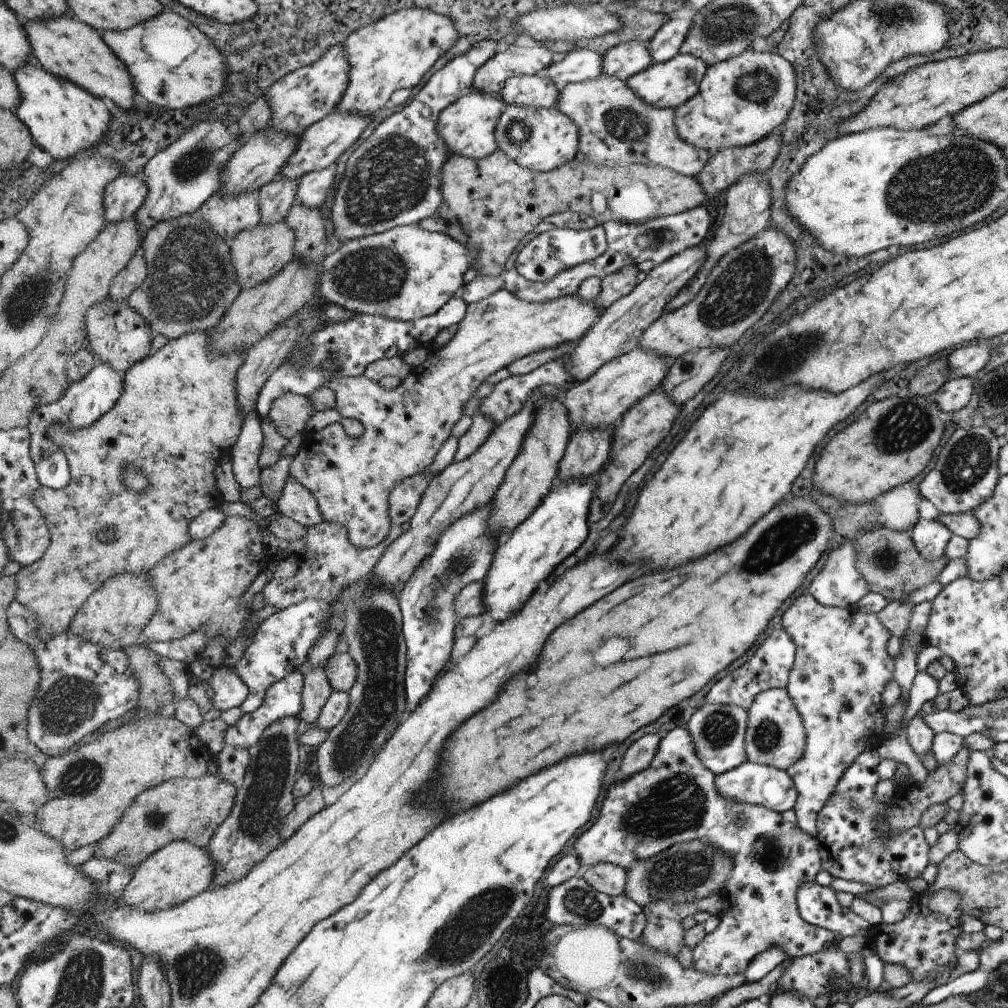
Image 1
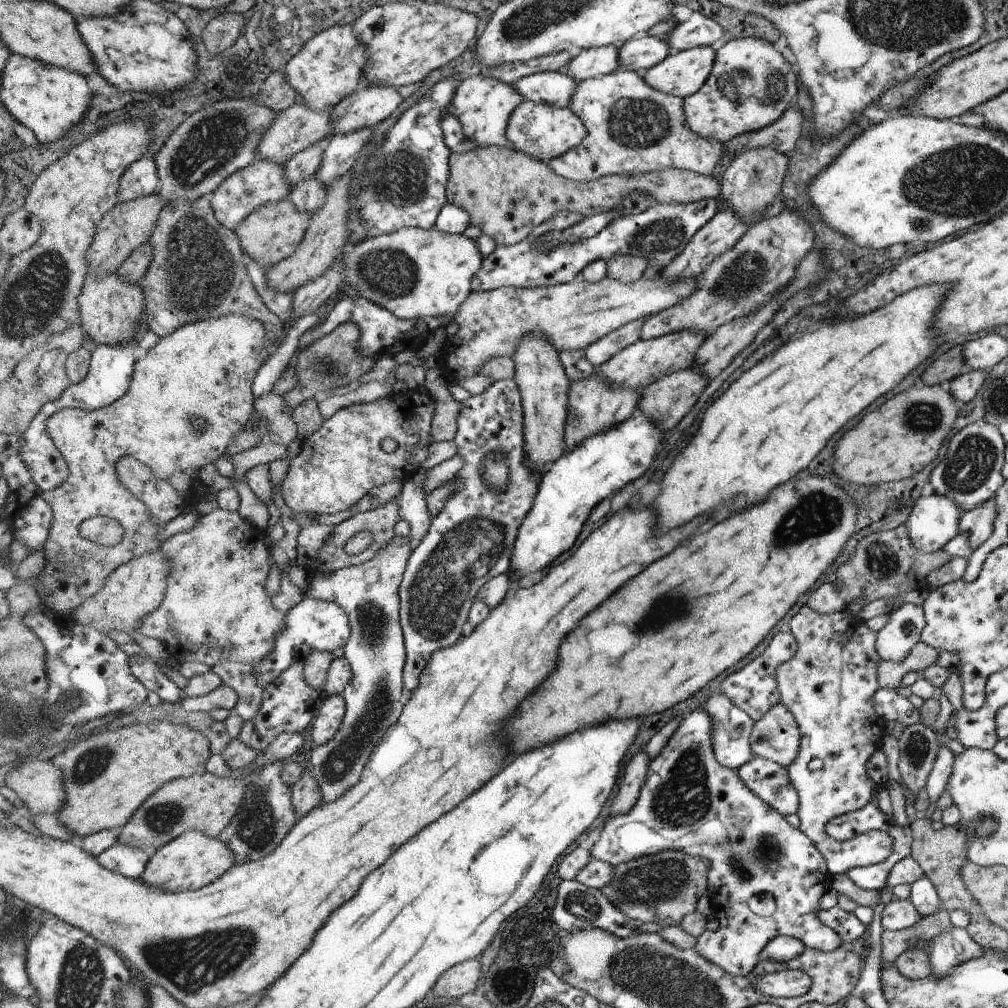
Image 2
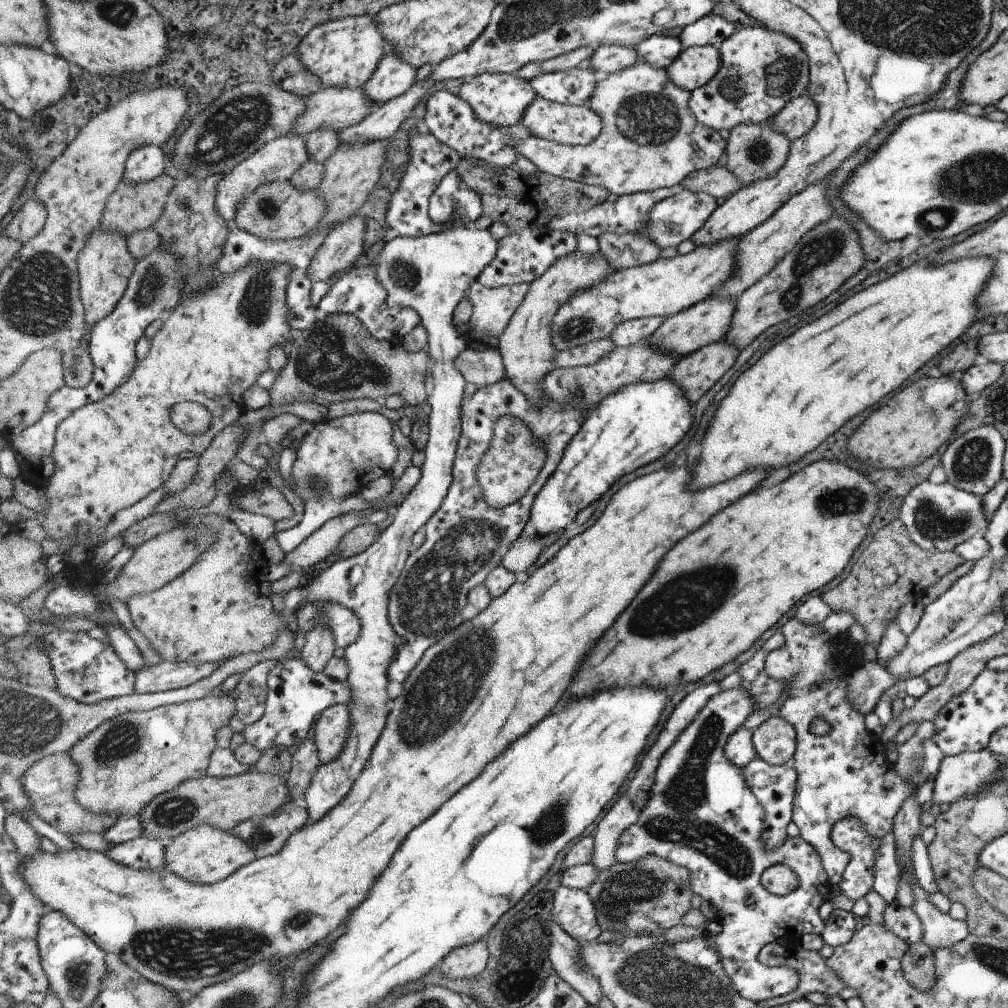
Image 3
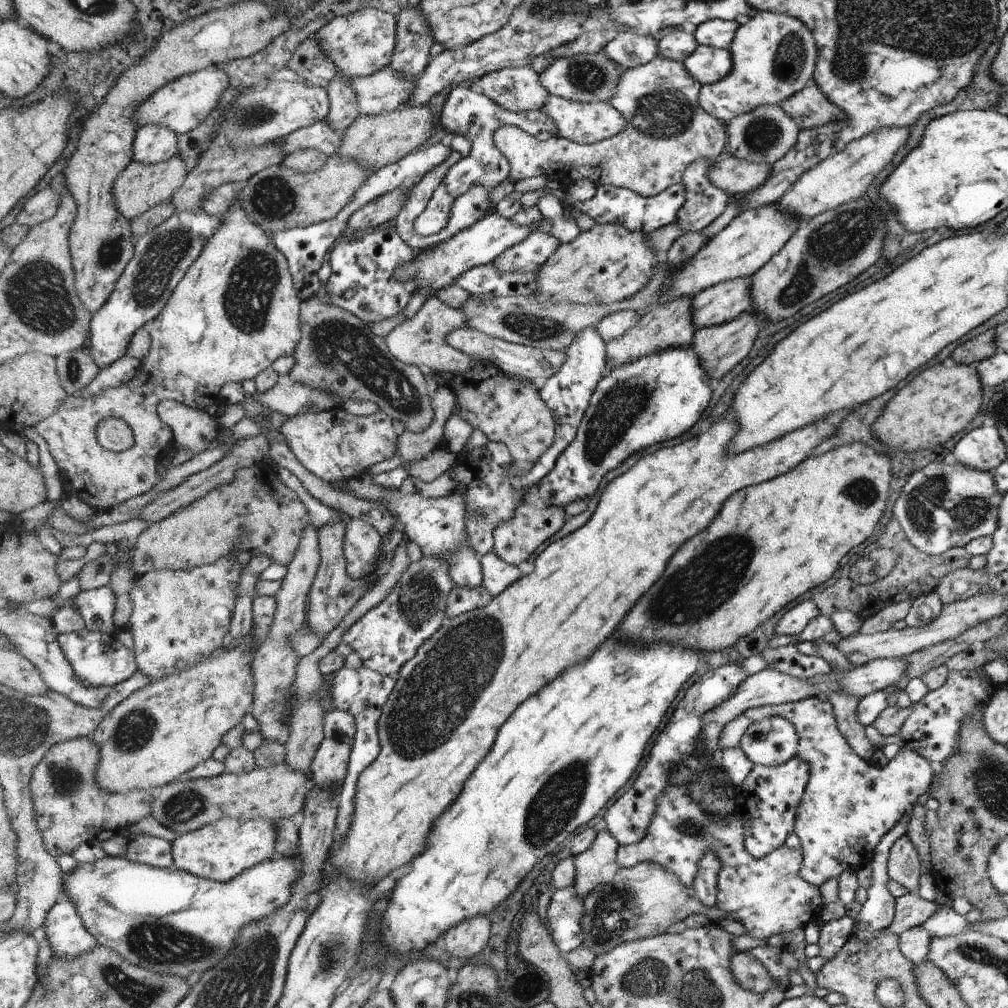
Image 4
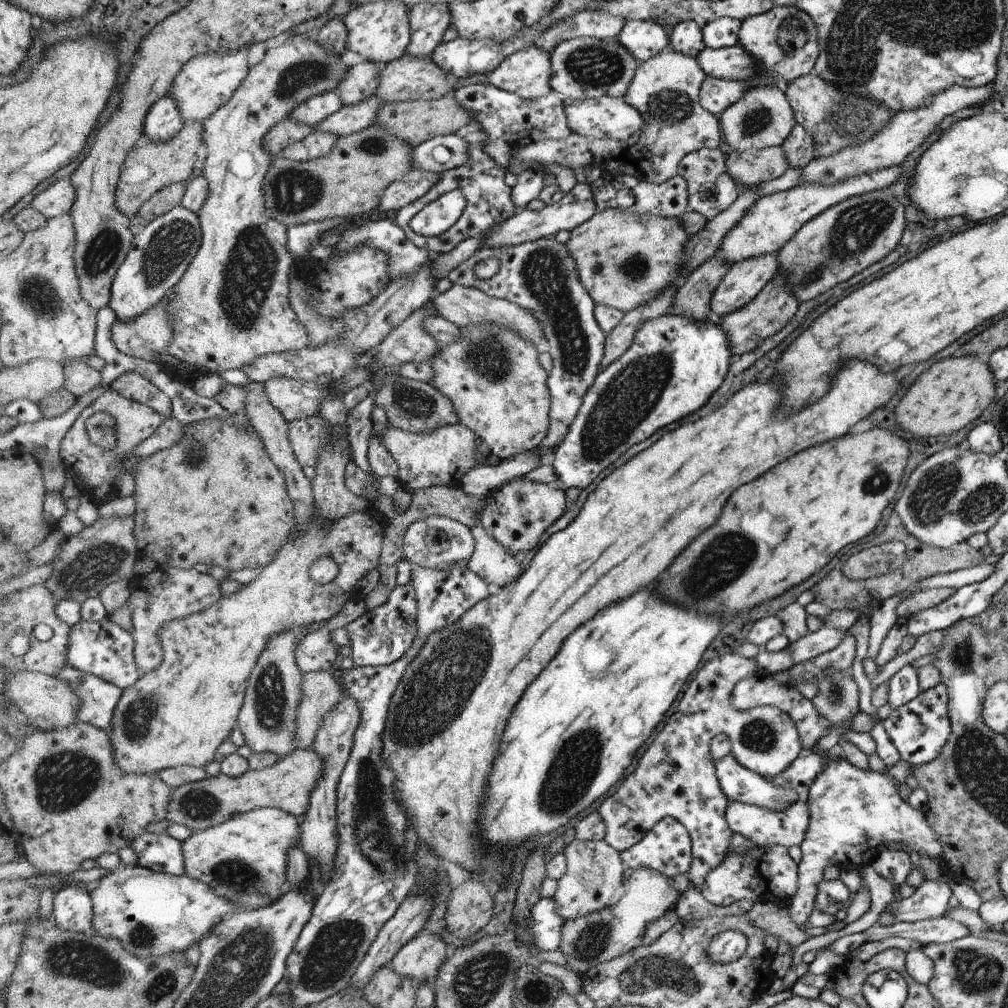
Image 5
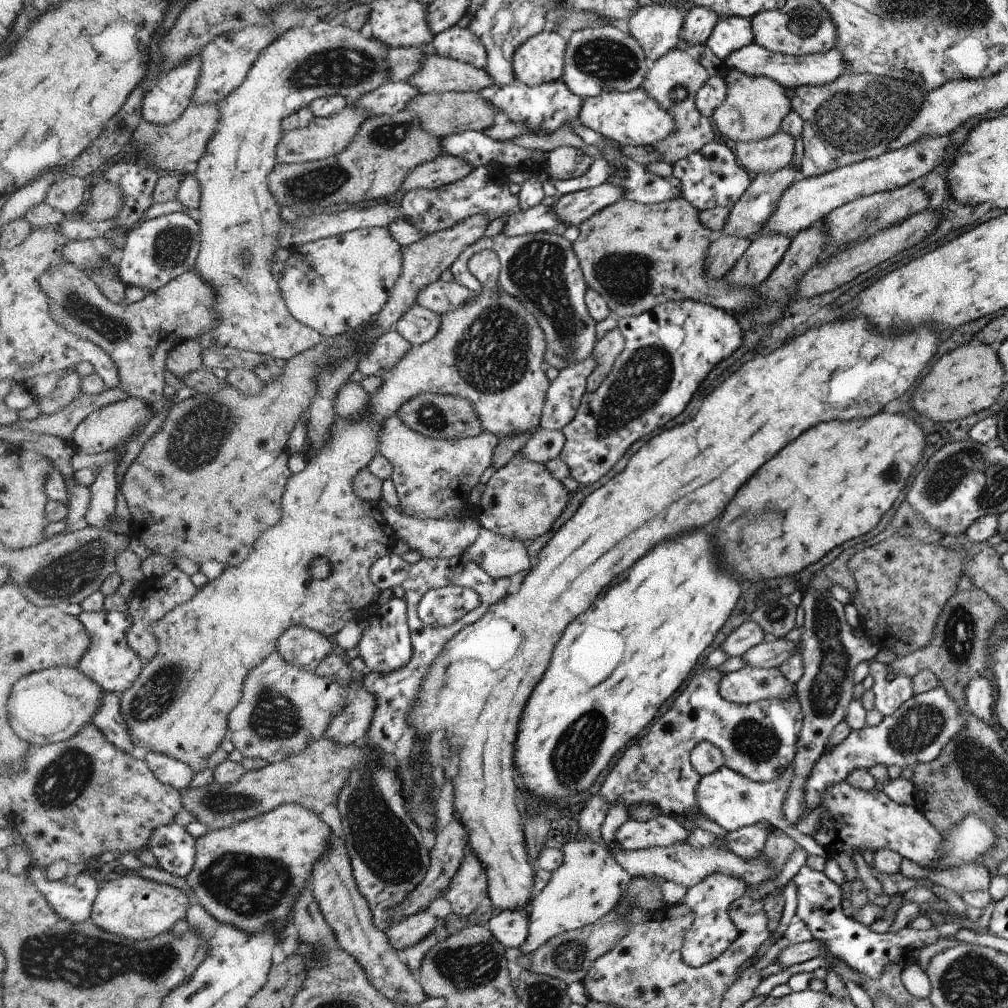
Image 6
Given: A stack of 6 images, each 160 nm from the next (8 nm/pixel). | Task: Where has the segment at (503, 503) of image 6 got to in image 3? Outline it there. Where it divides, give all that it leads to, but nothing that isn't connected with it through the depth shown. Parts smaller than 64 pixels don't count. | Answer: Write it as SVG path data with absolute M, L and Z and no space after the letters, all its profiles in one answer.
M521 536L507 553L506 558L501 562L501 565L513 575L516 572L526 572L538 558L540 550L542 550L543 542L541 538L544 537L531 537L524 538Z

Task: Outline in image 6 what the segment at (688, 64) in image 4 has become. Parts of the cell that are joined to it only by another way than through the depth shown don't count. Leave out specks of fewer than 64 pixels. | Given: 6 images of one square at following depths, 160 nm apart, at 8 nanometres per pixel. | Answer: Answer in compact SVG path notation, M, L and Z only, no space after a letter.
M752 43L730 54L730 58L723 61L723 65L744 72L748 76L764 76L778 82L784 89L799 88L800 86L823 86L838 80L838 76L846 74L846 58L836 48L828 50L826 54L808 54L807 56L787 56L766 50L758 44Z

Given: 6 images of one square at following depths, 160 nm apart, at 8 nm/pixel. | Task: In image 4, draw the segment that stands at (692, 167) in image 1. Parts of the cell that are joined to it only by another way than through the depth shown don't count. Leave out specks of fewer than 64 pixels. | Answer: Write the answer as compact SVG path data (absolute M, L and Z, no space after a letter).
M659 55L646 64L622 72L613 96L608 100L610 106L621 112L625 118L623 131L615 137L577 146L575 142L562 139L558 135L541 140L517 126L504 125L493 134L493 141L497 145L497 150L505 156L509 174L515 182L530 176L544 176L546 179L558 180L561 189L567 191L574 182L585 179L598 184L598 187L620 186L643 197L655 197L671 186L680 185L685 170L694 161L716 160L726 148L724 125L720 124L720 121L716 122L716 118L700 106L701 88L702 84L690 76L684 63Z

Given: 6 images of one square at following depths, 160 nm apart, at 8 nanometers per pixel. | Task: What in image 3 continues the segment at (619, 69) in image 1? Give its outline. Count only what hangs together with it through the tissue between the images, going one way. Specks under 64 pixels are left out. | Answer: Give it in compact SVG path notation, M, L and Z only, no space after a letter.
M664 34L648 37L640 45L636 45L635 49L639 60L663 69L684 50L678 37L672 38Z

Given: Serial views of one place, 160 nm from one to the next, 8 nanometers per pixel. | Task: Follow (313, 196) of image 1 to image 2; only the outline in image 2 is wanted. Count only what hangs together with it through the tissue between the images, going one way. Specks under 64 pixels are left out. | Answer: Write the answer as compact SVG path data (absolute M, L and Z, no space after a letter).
M369 127L354 133L328 138L322 162L315 177L326 188L338 182L350 170L350 166L355 164L356 156L360 156L360 150L364 148L364 144L368 144L366 140L372 134L374 134L374 128Z

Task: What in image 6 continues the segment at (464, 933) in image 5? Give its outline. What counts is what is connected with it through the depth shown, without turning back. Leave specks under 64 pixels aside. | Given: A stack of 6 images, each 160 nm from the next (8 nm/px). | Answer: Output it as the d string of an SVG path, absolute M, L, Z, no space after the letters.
M470 846L464 850L462 865L454 874L444 897L450 903L452 913L458 917L472 914L486 898L485 867Z

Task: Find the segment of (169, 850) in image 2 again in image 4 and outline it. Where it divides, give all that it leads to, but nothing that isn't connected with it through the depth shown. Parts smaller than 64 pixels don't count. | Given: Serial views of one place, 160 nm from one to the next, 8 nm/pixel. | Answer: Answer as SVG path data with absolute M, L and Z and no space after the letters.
M220 819L201 829L177 835L171 844L173 868L197 877L226 882L244 873L246 869L272 859L276 842L277 828L274 822L264 819Z

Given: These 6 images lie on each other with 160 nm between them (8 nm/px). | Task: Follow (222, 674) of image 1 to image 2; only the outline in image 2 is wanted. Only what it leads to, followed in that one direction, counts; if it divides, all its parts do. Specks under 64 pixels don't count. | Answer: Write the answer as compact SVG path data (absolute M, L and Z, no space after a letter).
M220 682L212 692L201 697L186 697L185 700L176 702L174 706L178 709L187 710L188 712L197 710L209 712L210 710L216 710L216 708L232 710L235 708L237 702L237 692L226 683Z

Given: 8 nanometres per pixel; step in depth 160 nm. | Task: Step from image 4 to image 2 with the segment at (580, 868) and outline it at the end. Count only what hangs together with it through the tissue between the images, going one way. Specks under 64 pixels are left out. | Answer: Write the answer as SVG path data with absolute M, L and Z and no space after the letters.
M644 750L630 758L630 762L626 764L624 774L620 778L618 792L612 796L612 804L608 808L610 810L609 818L628 812L632 808L644 784L650 762L651 758Z

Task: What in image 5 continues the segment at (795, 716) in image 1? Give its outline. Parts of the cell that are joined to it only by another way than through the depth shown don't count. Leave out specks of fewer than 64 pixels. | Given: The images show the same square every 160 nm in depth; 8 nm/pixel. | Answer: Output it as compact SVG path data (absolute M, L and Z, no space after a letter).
M727 653L712 659L698 670L694 680L690 682L686 692L682 694L676 712L668 718L662 731L658 732L658 736L648 746L640 758L640 762L636 764L636 770L598 808L598 814L605 824L605 841L614 850L623 853L641 841L644 835L664 817L674 817L686 826L692 838L692 868L686 876L691 886L699 889L704 886L707 875L722 864L733 834L725 817L729 798L726 798L715 773L715 762L710 752L711 740L720 733L726 733L733 757L742 766L753 770L764 778L779 775L783 770L786 770L797 760L798 754L803 748L797 725L785 711L768 705L739 711L733 706L733 692L737 685L742 682L742 679L759 673L760 668L754 660L738 655L738 653Z

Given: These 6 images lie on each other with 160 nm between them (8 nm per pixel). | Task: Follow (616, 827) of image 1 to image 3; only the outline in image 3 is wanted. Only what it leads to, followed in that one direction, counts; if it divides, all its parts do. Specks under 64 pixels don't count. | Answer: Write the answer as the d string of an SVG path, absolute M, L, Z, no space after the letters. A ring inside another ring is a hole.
M738 687L737 689L728 689L726 691L720 691L716 696L713 696L701 710L700 713L694 717L694 720L685 728L684 732L681 733L681 736L677 738L677 741L665 752L664 756L660 759L659 765L657 766L653 785L650 787L648 800L642 808L641 813L639 814L638 820L635 823L632 823L632 826L626 827L626 830L622 832L619 836L619 843L615 852L615 857L617 862L636 862L640 858L644 858L649 855L658 855L660 858L668 859L670 862L676 863L678 866L686 867L691 872L691 886L694 890L702 896L704 901L708 901L710 904L713 904L716 909L716 914L714 920L719 922L722 925L722 932L719 934L706 934L706 938L709 940L709 944L717 950L717 953L721 957L721 962L724 964L724 969L726 974L729 975L733 985L736 989L747 999L753 1001L763 1001L766 1002L768 999L778 998L782 995L787 995L789 992L792 992L799 981L801 980L800 975L797 973L797 970L791 969L790 967L767 967L764 966L760 961L760 952L765 948L766 945L773 943L775 940L778 941L784 936L790 936L790 931L792 931L792 936L802 936L805 934L809 935L818 935L821 936L822 930L824 930L824 922L818 914L818 908L824 900L832 898L830 894L830 878L827 877L825 867L823 866L822 858L809 842L806 842L800 835L797 837L787 837L784 839L784 842L781 845L778 845L777 848L767 849L765 847L765 842L761 839L761 834L763 832L763 827L765 826L765 817L767 812L765 808L758 802L753 791L750 790L750 787L745 781L744 770L739 766L736 766L733 762L730 762L729 759L725 757L725 744L729 740L732 734L737 732L737 729L740 729L742 725L745 724L745 721L748 720L749 715L753 712L753 703L752 698L749 694ZM774 864L785 864L796 873L798 876L797 887L786 893L785 895L775 895L770 894L764 885L760 882L760 875L766 868L774 866Z

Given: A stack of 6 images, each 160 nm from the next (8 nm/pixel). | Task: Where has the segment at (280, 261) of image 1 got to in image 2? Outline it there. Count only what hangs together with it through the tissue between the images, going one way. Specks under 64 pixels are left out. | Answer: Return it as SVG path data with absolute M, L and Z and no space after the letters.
M288 198L269 203L252 212L234 230L241 243L244 259L247 257L261 267L273 267L297 252L298 245L309 228L309 214L299 211Z

